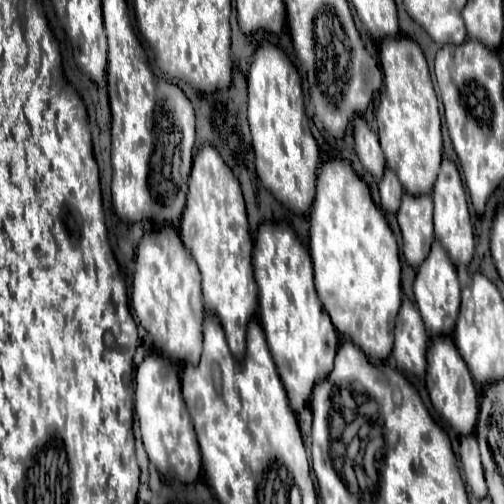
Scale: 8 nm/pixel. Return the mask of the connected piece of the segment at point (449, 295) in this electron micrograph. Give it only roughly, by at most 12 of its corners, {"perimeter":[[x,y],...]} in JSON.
{"perimeter":[[433,243],[415,277],[415,303],[431,337],[453,335],[459,277]]}

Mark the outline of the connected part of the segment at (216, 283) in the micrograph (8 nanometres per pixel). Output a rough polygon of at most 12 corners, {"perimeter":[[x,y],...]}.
{"perimeter":[[219,151],[193,159],[179,229],[205,309],[243,361],[257,309],[245,201]]}

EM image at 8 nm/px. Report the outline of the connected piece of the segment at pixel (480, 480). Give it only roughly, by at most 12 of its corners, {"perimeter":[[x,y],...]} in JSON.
{"perimeter":[[475,435],[461,437],[461,463],[475,497],[487,495]]}

